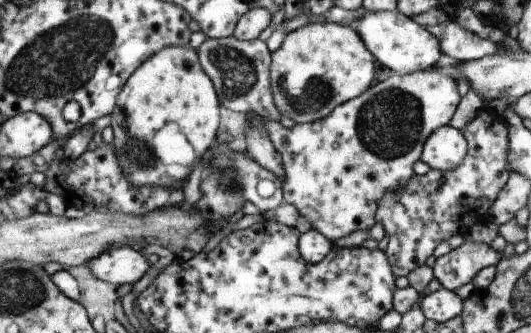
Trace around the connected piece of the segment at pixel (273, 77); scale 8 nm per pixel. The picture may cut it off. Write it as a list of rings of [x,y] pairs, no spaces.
[[[328,22],[309,23],[286,33],[281,45],[271,52],[270,57],[269,86],[274,107],[296,124],[316,121],[328,115],[337,105],[360,95],[374,83],[380,69],[352,28]]]

